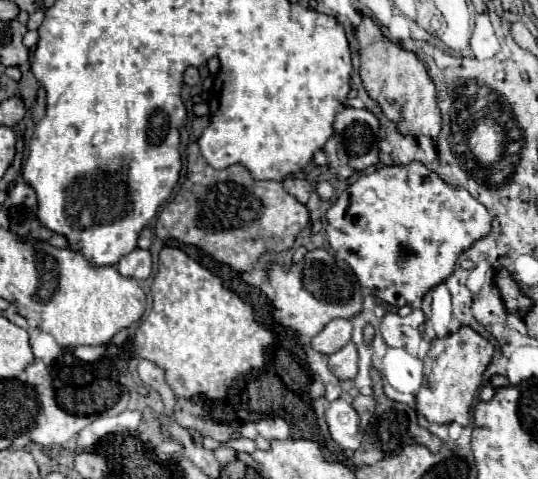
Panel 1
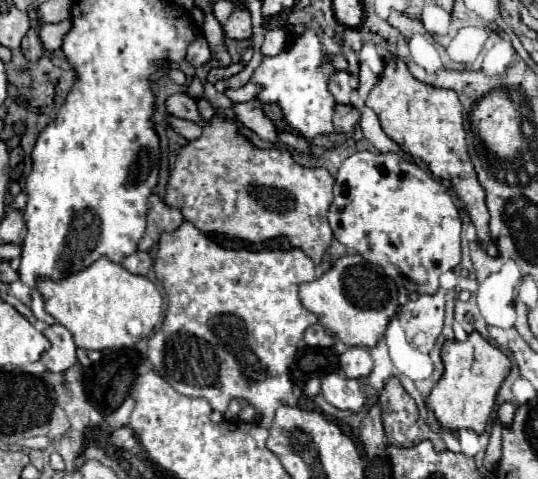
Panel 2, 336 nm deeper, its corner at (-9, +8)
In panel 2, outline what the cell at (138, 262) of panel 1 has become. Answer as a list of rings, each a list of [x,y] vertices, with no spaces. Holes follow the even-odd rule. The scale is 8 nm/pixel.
[[[135,251],[133,255],[129,255],[127,259],[123,259],[123,267],[133,273],[133,275],[147,275],[149,267],[151,267],[151,255],[145,251]]]

